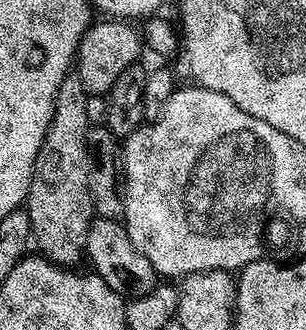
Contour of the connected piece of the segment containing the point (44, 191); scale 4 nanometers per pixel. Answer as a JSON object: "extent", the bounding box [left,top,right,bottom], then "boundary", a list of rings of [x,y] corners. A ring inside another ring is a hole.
{"extent":[26,75,94,267],"boundary":[[[65,75],[58,87],[58,95],[54,99],[54,111],[50,119],[50,127],[44,136],[40,154],[44,158],[41,165],[35,165],[35,172],[30,181],[30,191],[26,202],[26,212],[31,229],[31,240],[41,254],[56,265],[65,267],[79,266],[81,257],[85,256],[84,244],[90,223],[94,220],[92,200],[90,199],[90,167],[92,158],[88,143],[90,128],[86,119],[86,99],[90,96],[84,89],[80,78],[75,75]]]}

